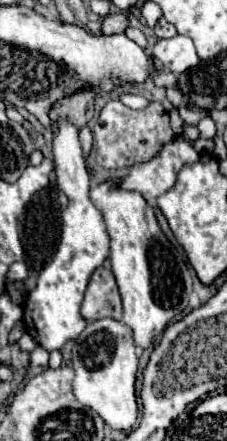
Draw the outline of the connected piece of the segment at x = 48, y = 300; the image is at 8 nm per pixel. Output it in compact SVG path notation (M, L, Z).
M67 119L59 123L59 131L53 137L53 155L55 155L55 173L59 189L69 197L69 205L63 211L61 219L61 241L53 261L39 273L37 287L29 293L25 301L25 329L43 349L55 351L61 349L69 339L77 339L87 327L87 319L81 315L83 295L93 271L103 265L109 257L109 235L103 225L103 217L89 197L89 173L85 157L79 145L79 129L73 127Z

